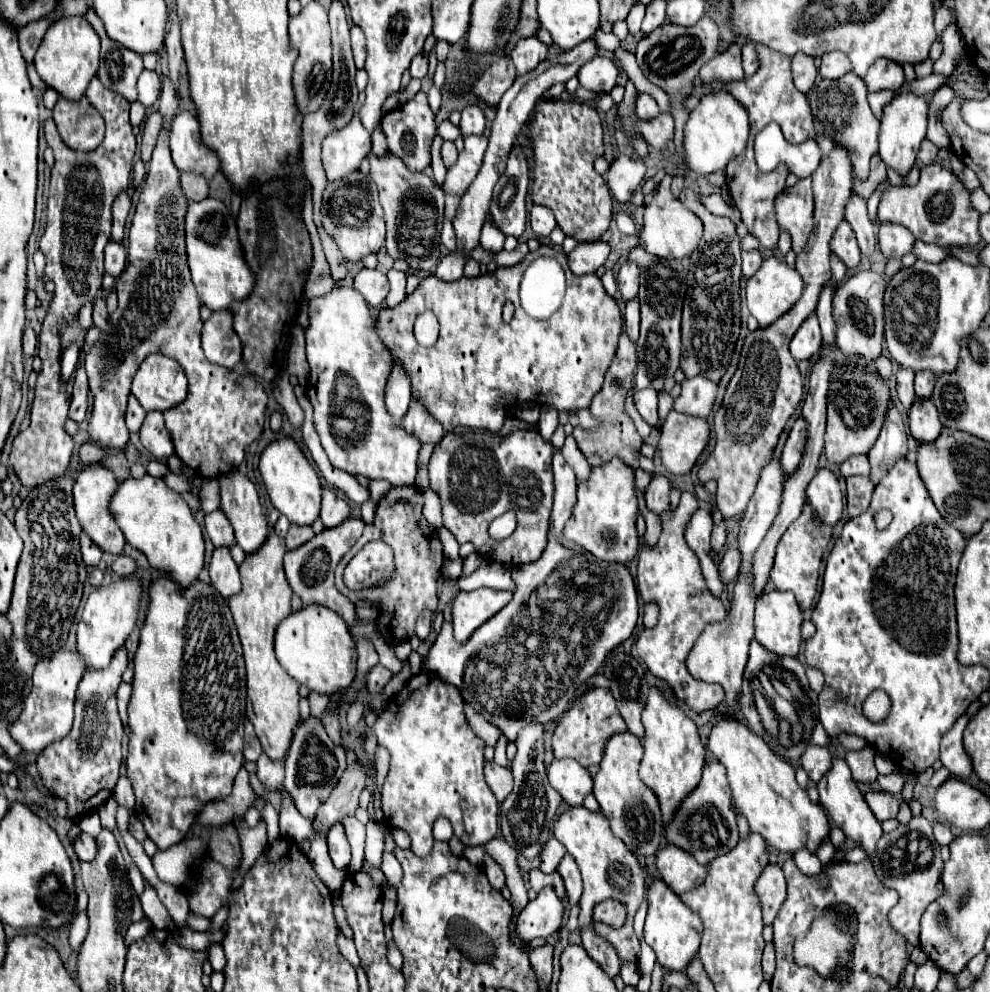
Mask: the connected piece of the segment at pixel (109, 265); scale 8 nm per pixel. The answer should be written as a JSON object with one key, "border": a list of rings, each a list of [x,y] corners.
{"border":[[[110,241],[104,251],[104,271],[112,277],[118,277],[126,267],[126,251],[122,245]]]}

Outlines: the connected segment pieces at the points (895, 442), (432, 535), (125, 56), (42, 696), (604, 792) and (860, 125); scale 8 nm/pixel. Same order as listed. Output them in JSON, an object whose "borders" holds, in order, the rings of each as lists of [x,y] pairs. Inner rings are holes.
{"borders":[[[[886,419],[886,425],[882,427],[884,433],[880,433],[880,439],[872,445],[872,449],[868,451],[868,459],[870,459],[870,481],[874,481],[874,485],[878,485],[882,481],[882,477],[886,477],[886,473],[892,469],[894,461],[906,457],[908,453],[908,445],[906,445],[906,431],[902,431],[902,419]]],[[[416,487],[392,489],[378,503],[378,511],[376,511],[376,519],[374,519],[372,527],[364,529],[364,535],[350,549],[350,553],[346,553],[346,557],[340,561],[340,565],[336,569],[336,583],[338,583],[338,589],[350,601],[356,603],[360,599],[368,599],[374,605],[378,605],[378,609],[382,611],[382,615],[378,617],[380,633],[390,643],[398,643],[398,641],[406,641],[408,637],[414,635],[414,621],[418,619],[418,615],[424,609],[432,609],[432,611],[436,609],[436,605],[438,605],[436,581],[438,581],[438,575],[442,569],[442,559],[444,559],[444,553],[442,553],[442,545],[436,539],[436,531],[422,517],[422,491],[418,491]],[[376,539],[388,543],[394,551],[394,577],[382,585],[374,585],[372,589],[358,589],[358,591],[348,589],[342,583],[344,567],[368,541],[376,541]]],[[[90,9],[90,13],[84,15],[84,19],[98,31],[102,39],[102,51],[100,51],[100,69],[98,69],[98,79],[102,85],[114,89],[122,97],[126,97],[130,103],[136,101],[136,79],[142,73],[142,57],[124,45],[118,45],[112,41],[98,15]]],[[[58,651],[48,661],[40,661],[34,669],[34,685],[30,695],[24,701],[24,709],[18,717],[18,721],[12,725],[10,733],[20,743],[20,747],[26,753],[42,753],[46,745],[60,741],[60,737],[66,737],[72,729],[74,719],[74,701],[76,701],[76,689],[84,675],[82,659],[76,655],[76,651]]],[[[628,731],[616,733],[614,737],[610,737],[610,741],[606,741],[606,749],[604,749],[604,755],[600,761],[600,771],[594,777],[594,797],[600,803],[600,811],[608,817],[614,837],[624,841],[624,845],[636,857],[654,857],[660,849],[660,839],[662,839],[662,813],[660,813],[658,799],[654,797],[654,791],[638,777],[640,757],[642,757],[642,743],[638,737],[634,737]]],[[[852,71],[838,81],[822,79],[810,93],[808,93],[810,109],[814,113],[814,129],[816,137],[830,137],[836,145],[846,145],[850,153],[850,161],[854,173],[860,179],[868,177],[868,163],[874,153],[878,153],[878,133],[880,133],[880,119],[872,113],[868,99],[866,99],[866,85],[864,81],[854,75]]]]}

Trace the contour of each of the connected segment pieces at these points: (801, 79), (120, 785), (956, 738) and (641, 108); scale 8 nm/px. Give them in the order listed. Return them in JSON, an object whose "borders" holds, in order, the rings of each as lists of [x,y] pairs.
{"borders":[[[[796,53],[792,57],[792,75],[794,75],[796,89],[802,93],[808,93],[814,87],[814,79],[818,75],[814,59],[808,57],[806,53]]],[[[120,777],[120,779],[118,779],[112,797],[114,797],[114,801],[116,801],[118,805],[126,807],[132,815],[136,813],[136,811],[134,811],[134,809],[136,809],[136,797],[134,797],[134,789],[132,789],[128,777]]],[[[968,715],[958,717],[954,727],[942,737],[942,743],[940,743],[940,761],[958,779],[968,779],[968,775],[972,773],[970,759],[962,747],[962,733],[968,721],[970,721]]],[[[640,93],[638,103],[636,103],[636,113],[638,113],[640,119],[654,119],[654,117],[660,115],[660,109],[658,109],[658,105],[656,105],[652,95]]]]}

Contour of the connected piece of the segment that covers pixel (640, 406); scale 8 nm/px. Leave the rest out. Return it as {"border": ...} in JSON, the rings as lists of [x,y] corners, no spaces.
{"border":[[[644,389],[640,393],[634,393],[634,403],[638,413],[654,427],[658,425],[658,397],[654,389]]]}

